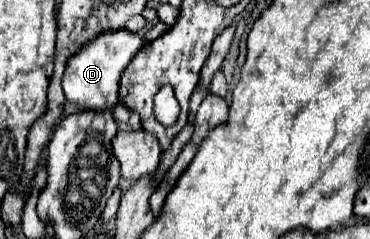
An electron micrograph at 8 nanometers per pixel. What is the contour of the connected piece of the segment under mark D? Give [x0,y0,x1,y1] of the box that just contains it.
[62,30,144,110]

